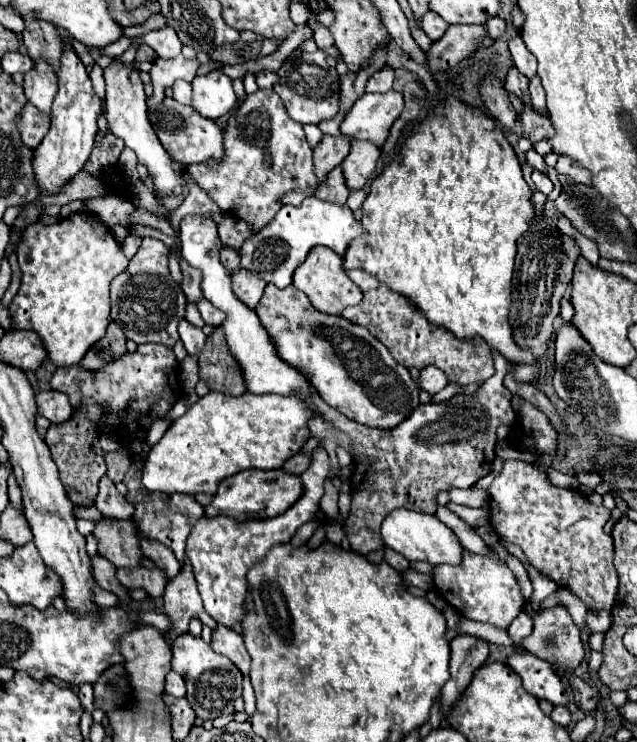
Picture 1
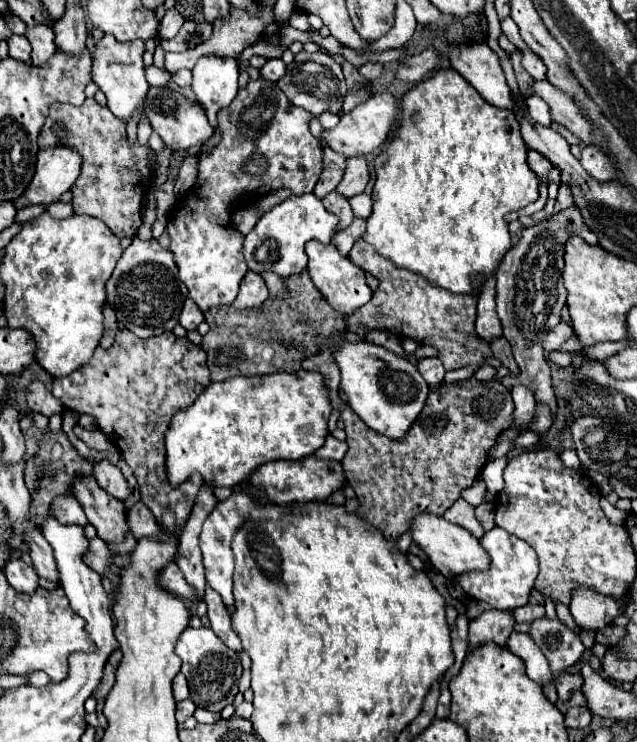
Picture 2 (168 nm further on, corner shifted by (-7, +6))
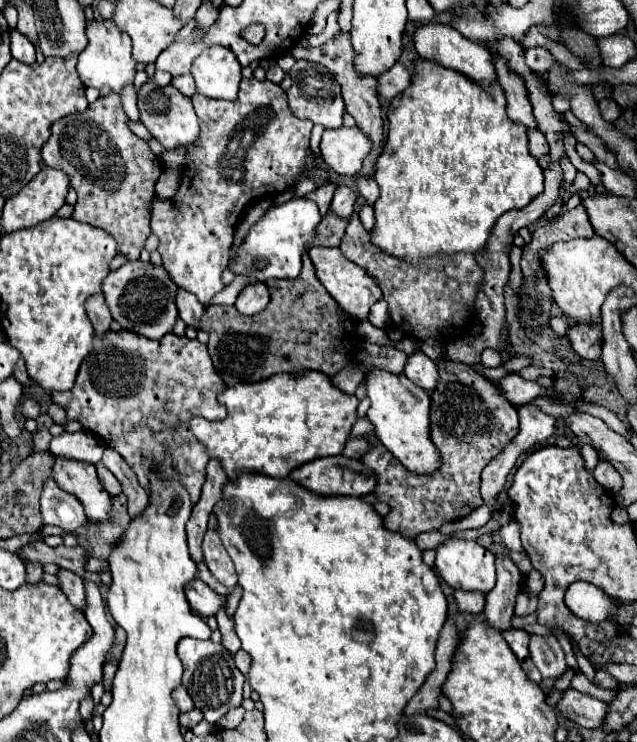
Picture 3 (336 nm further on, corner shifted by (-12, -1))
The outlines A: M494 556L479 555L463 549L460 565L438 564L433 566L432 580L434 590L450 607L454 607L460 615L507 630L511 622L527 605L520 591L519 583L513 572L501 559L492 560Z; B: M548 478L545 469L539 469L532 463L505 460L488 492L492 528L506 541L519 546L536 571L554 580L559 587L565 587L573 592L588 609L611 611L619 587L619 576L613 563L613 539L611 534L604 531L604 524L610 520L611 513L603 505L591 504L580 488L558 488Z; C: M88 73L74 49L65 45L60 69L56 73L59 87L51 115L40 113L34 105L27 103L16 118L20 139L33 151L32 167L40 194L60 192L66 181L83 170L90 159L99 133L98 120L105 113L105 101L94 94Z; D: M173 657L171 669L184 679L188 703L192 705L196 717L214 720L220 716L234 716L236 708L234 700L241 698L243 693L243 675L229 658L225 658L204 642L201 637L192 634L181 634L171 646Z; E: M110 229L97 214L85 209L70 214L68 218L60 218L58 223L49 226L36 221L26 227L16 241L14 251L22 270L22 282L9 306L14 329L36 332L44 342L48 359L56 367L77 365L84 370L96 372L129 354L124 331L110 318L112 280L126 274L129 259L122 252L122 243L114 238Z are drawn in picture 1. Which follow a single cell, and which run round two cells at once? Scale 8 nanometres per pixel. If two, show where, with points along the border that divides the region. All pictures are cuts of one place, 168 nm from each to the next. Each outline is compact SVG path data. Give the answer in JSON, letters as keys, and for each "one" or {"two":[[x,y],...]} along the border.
{"A":"one","B":"one","C":{"two":[[50,116],[49,127],[33,150]]},"D":"one","E":{"two":[[110,320],[103,336],[85,352],[77,362],[77,365]]}}

